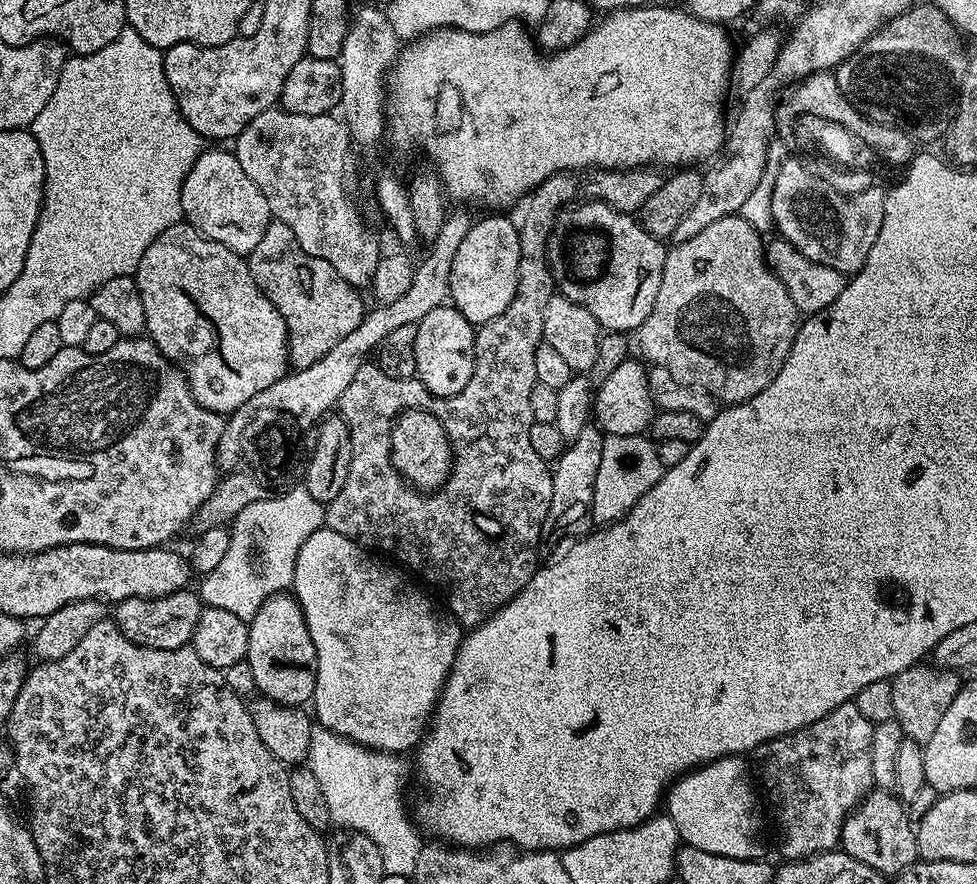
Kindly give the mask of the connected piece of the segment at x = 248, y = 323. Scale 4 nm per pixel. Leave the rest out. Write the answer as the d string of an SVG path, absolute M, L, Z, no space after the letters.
M181 222L170 226L165 232L158 234L158 238L154 238L154 242L150 242L146 254L142 254L142 258L138 262L134 279L138 286L138 294L142 294L142 307L146 310L147 339L153 340L158 345L160 353L167 360L182 366L184 375L188 377L188 385L192 391L192 397L204 408L208 408L211 412L231 414L236 408L242 406L244 402L254 397L254 394L265 390L266 387L273 386L274 382L278 382L278 378L288 375L290 371L288 321L276 309L274 302L270 302L270 298L266 298L264 291L258 287L255 278L252 277L252 272L248 269L248 261L241 253L222 246L222 242L214 242L210 238L206 238L191 224Z

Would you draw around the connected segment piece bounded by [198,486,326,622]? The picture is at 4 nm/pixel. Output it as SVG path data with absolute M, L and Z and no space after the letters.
M293 486L279 494L264 494L260 500L250 502L230 524L230 547L226 550L222 562L218 562L218 566L214 566L214 570L201 579L204 580L200 588L198 587L201 601L207 607L230 610L232 614L238 614L238 618L250 622L254 614L258 614L262 602L266 602L278 592L291 589L294 566L298 550L302 550L302 542L306 542L306 538L310 538L314 530L325 527L325 524L325 505L319 504L314 494L310 494L303 486Z

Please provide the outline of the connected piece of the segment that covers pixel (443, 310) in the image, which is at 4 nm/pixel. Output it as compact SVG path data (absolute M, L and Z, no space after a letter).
M446 303L430 310L426 318L415 324L414 362L415 378L425 384L432 396L457 396L470 382L476 365L476 328L471 322Z

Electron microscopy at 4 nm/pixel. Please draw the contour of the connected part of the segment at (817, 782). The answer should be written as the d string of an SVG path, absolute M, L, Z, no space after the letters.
M849 702L830 710L810 726L767 740L754 749L760 767L758 784L763 795L768 795L785 861L806 860L839 845L846 818L874 788L870 774L871 737L872 723L859 712L855 702Z

